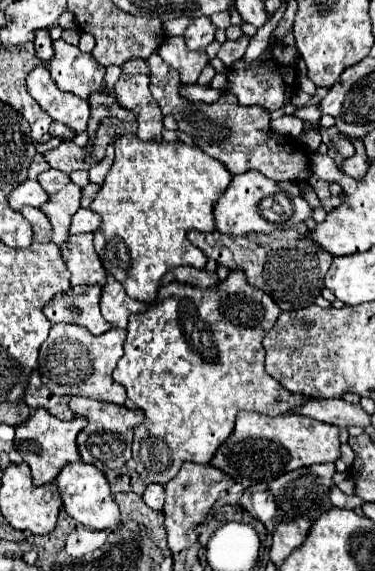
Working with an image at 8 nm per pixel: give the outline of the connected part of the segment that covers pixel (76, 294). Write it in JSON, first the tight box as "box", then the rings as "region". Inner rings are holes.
{"box":[45,285,111,335],"region":[[[101,285],[71,287],[65,293],[55,295],[45,305],[45,317],[51,323],[75,323],[87,327],[93,335],[101,335],[111,329],[111,323],[103,319],[99,311]]]}

